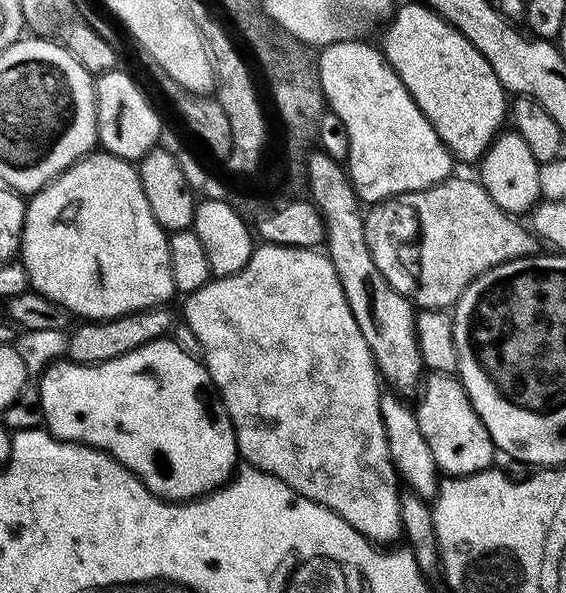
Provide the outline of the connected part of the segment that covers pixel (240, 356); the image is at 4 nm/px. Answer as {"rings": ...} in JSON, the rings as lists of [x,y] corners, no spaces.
{"rings":[[[260,244],[253,249],[250,260],[246,268],[242,268],[242,272],[234,272],[234,276],[225,278],[213,277],[205,286],[187,295],[183,301],[184,322],[200,345],[199,353],[202,355],[204,367],[208,369],[212,383],[220,393],[220,399],[224,402],[226,412],[232,421],[232,427],[236,429],[236,449],[239,457],[247,465],[258,468],[270,476],[278,476],[278,480],[290,484],[294,492],[330,508],[330,512],[338,512],[338,516],[342,516],[342,520],[346,520],[350,528],[362,532],[362,536],[366,536],[370,541],[377,544],[395,543],[392,541],[396,537],[400,538],[402,534],[399,514],[402,486],[398,481],[396,465],[392,463],[386,440],[386,428],[380,411],[382,379],[376,368],[374,356],[370,352],[370,344],[366,344],[366,336],[362,336],[362,328],[358,328],[358,320],[354,320],[354,312],[350,312],[346,292],[342,292],[338,272],[334,272],[334,264],[328,259],[327,253],[307,246]]]}

